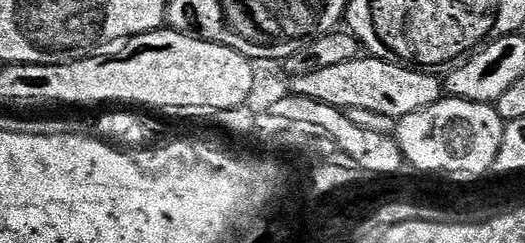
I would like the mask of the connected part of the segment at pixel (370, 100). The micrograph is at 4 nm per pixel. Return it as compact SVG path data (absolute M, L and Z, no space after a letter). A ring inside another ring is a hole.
M365 59L339 62L339 66L327 66L317 68L314 72L294 75L291 80L292 95L306 96L339 109L371 110L392 118L415 114L415 110L426 108L442 100L443 80L440 75L429 70L418 70L393 60Z

